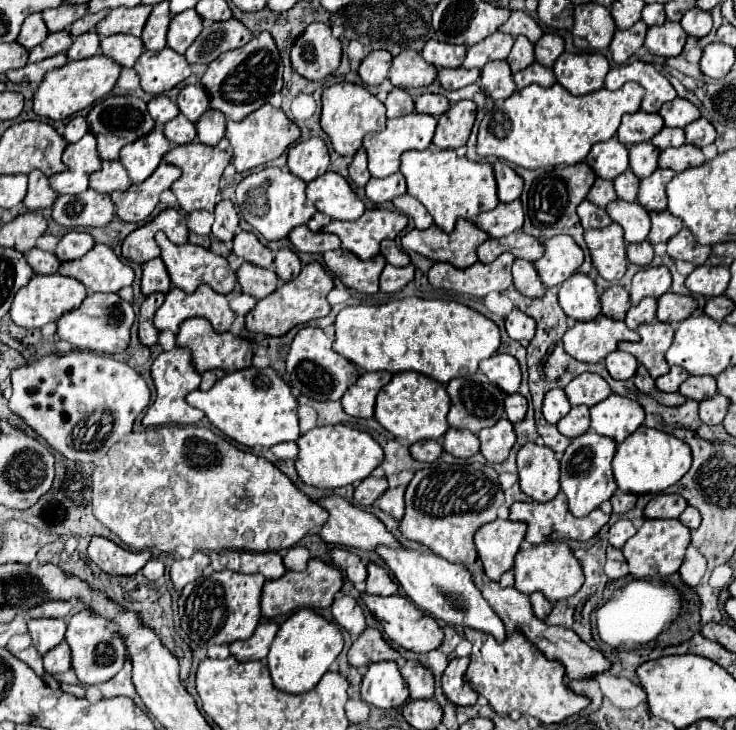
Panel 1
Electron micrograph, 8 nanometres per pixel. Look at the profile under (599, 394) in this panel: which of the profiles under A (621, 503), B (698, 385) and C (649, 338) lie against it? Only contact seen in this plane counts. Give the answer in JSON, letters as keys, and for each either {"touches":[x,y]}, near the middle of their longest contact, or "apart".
{"A":"apart","B":"apart","C":"apart"}

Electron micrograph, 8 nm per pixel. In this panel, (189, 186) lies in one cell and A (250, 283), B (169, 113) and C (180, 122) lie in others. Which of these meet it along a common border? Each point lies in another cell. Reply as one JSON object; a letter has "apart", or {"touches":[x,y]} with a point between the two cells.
{"A":"apart","B":"apart","C":{"touches":[183,144]}}

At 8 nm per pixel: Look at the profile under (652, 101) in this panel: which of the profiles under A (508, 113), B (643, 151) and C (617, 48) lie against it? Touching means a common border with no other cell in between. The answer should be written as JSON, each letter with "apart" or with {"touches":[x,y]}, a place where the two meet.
{"A":{"touches":[624,84]},"B":"apart","C":{"touches":[622,63]}}

